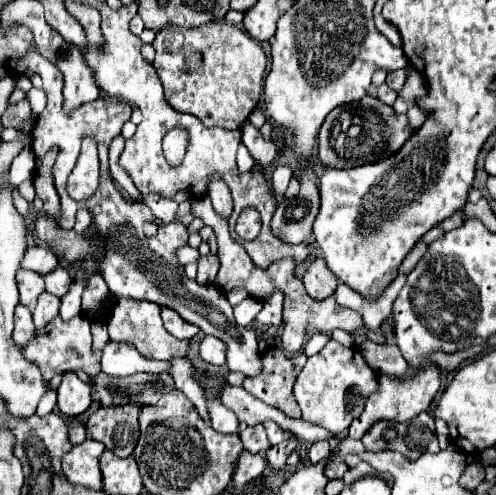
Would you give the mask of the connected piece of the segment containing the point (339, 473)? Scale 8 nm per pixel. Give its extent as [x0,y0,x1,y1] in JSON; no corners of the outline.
[327,457,347,479]

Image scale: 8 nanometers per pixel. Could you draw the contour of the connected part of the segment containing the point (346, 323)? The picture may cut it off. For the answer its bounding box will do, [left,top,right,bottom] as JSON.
[193,195,363,353]

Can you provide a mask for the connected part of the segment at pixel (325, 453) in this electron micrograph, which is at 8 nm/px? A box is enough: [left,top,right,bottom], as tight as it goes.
[309,441,331,463]

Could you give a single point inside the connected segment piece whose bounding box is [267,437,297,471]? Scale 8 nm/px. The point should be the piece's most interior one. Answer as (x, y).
(277, 456)

